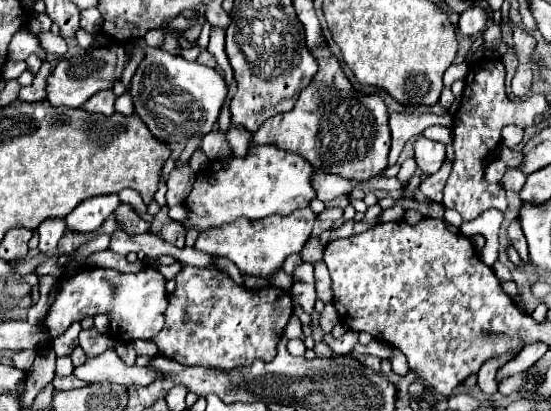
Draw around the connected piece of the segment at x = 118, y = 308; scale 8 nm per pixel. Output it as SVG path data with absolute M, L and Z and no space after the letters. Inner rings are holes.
M145 267L139 273L121 273L115 269L81 269L77 275L63 277L59 283L57 299L49 307L43 325L49 331L49 337L55 339L61 335L73 321L83 317L93 317L105 313L111 321L111 337L123 343L133 343L137 339L153 339L163 329L167 309L167 291L165 277L153 269Z

